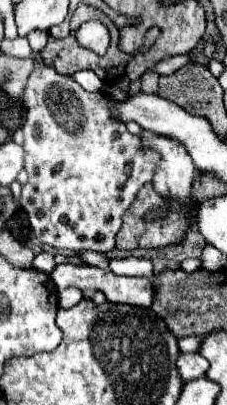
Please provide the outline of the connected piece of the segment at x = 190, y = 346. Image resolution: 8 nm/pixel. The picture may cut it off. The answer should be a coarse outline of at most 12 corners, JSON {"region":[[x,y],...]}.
{"region":[[203,337],[179,339],[179,349],[183,353],[199,351]]}

